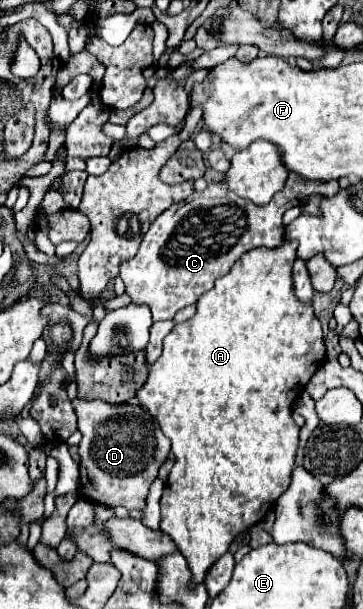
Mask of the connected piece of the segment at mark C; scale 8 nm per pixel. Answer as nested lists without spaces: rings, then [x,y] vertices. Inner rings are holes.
[[[297,173],[289,175],[283,191],[275,193],[267,205],[249,203],[227,189],[225,181],[207,185],[205,191],[193,191],[185,201],[175,203],[163,211],[145,233],[137,255],[121,265],[121,275],[135,305],[147,305],[153,313],[153,322],[173,319],[175,313],[213,287],[217,277],[229,273],[233,263],[255,247],[279,247],[283,243],[281,217],[285,209],[299,205],[309,195],[335,195],[337,181],[317,183]]]

